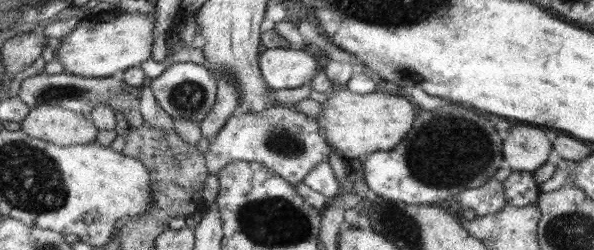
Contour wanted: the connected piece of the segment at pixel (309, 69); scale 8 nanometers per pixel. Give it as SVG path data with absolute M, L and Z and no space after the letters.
M266 48L259 54L259 68L271 89L296 89L306 85L323 68L309 51L300 48Z

